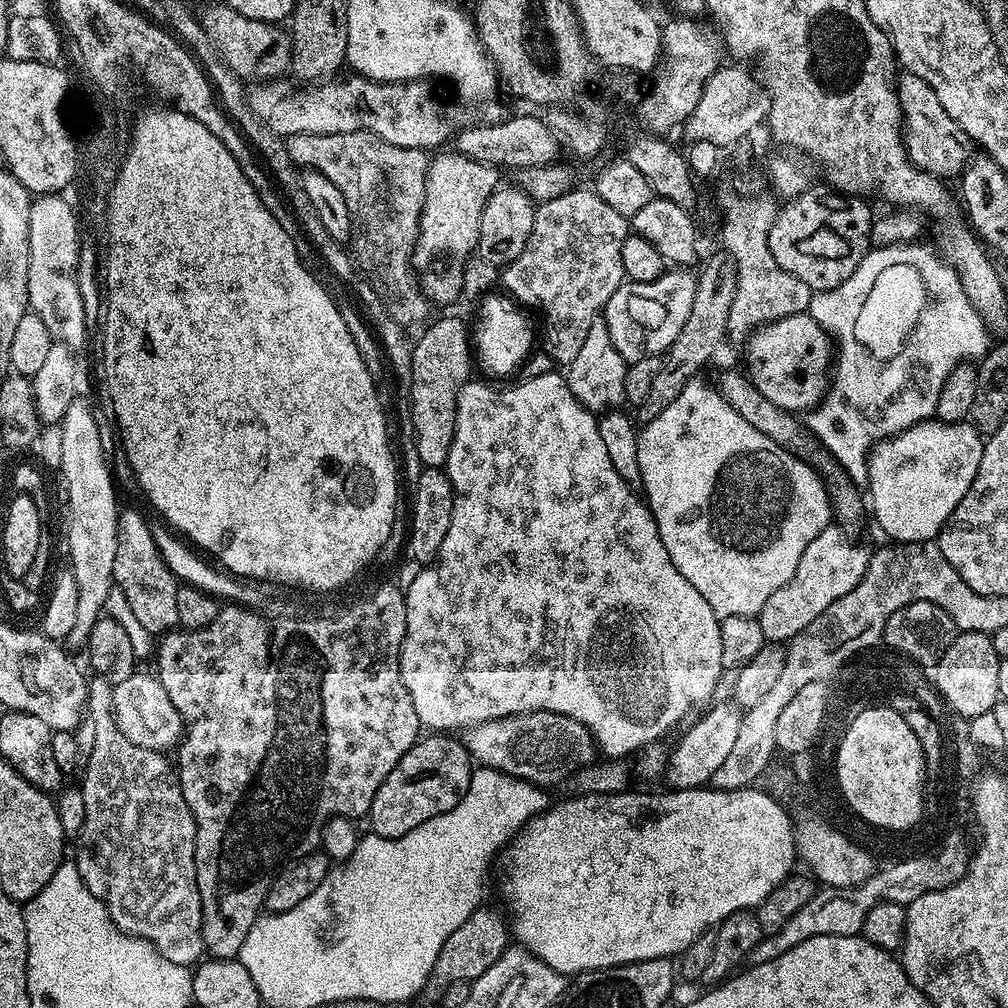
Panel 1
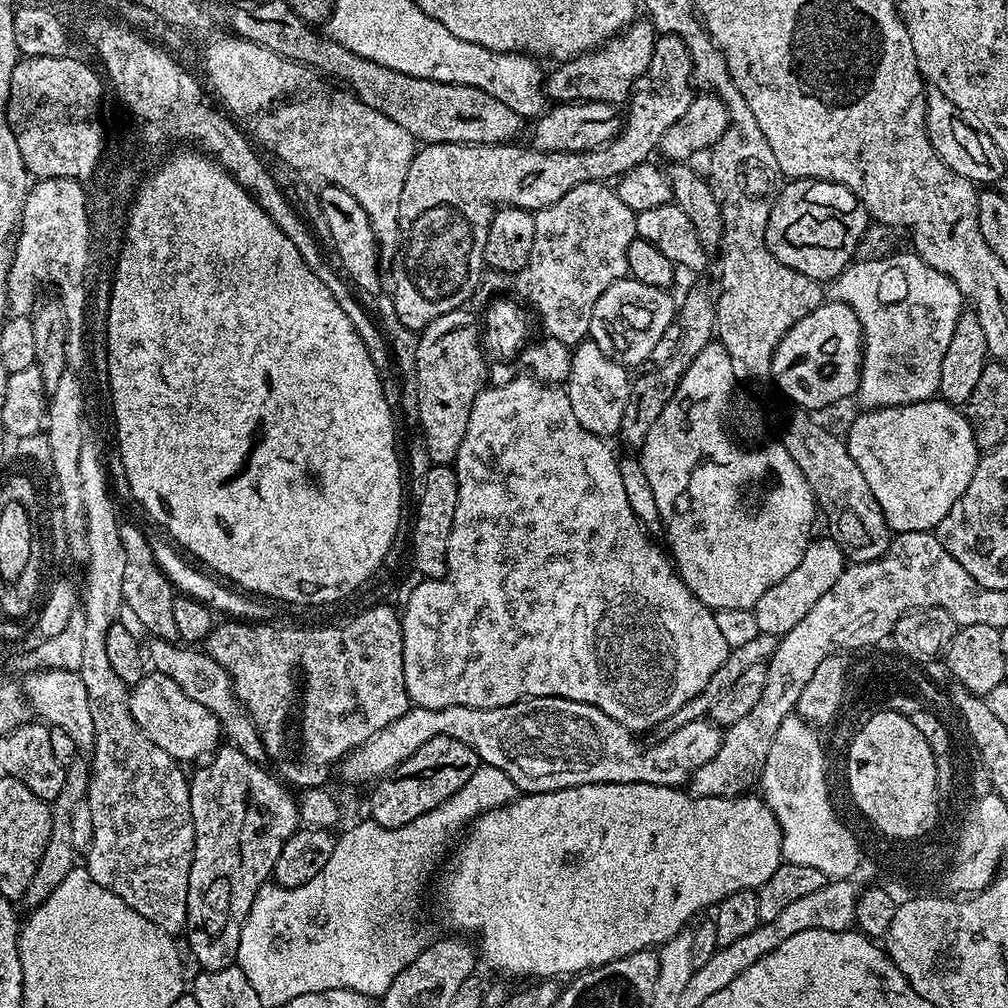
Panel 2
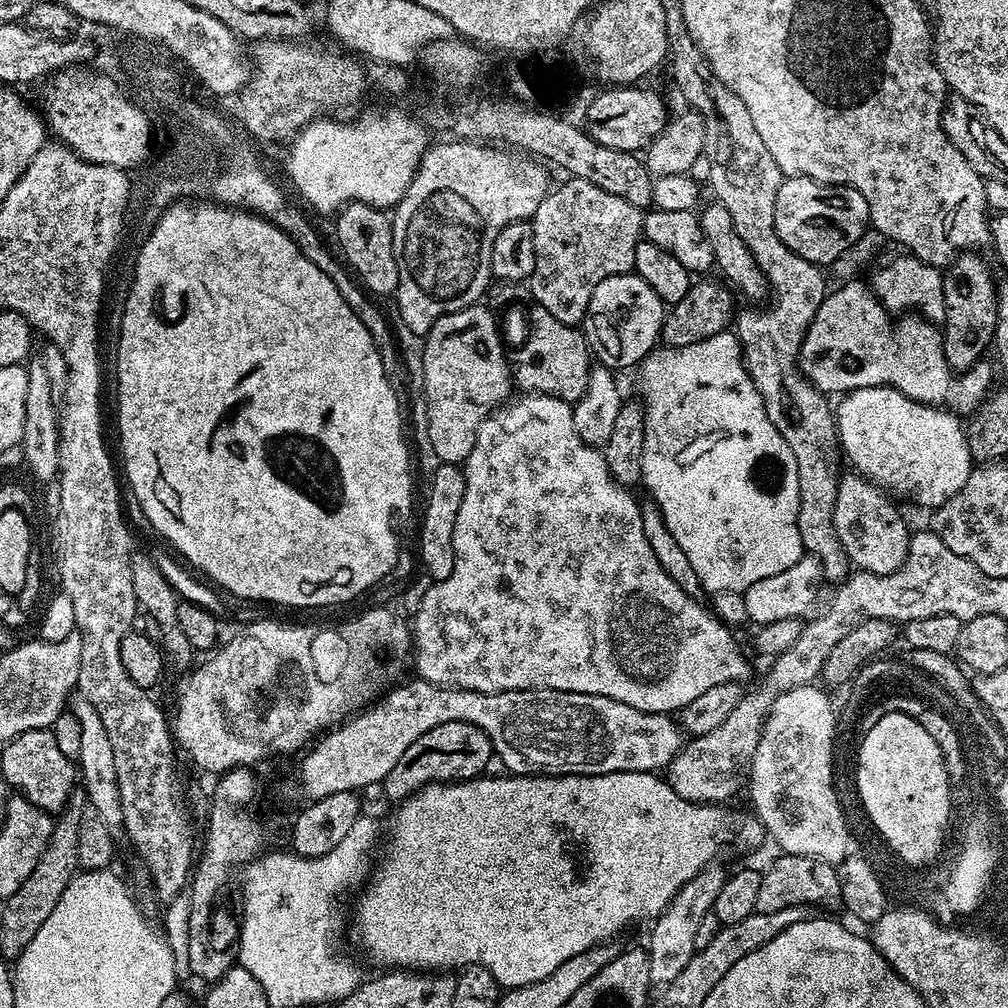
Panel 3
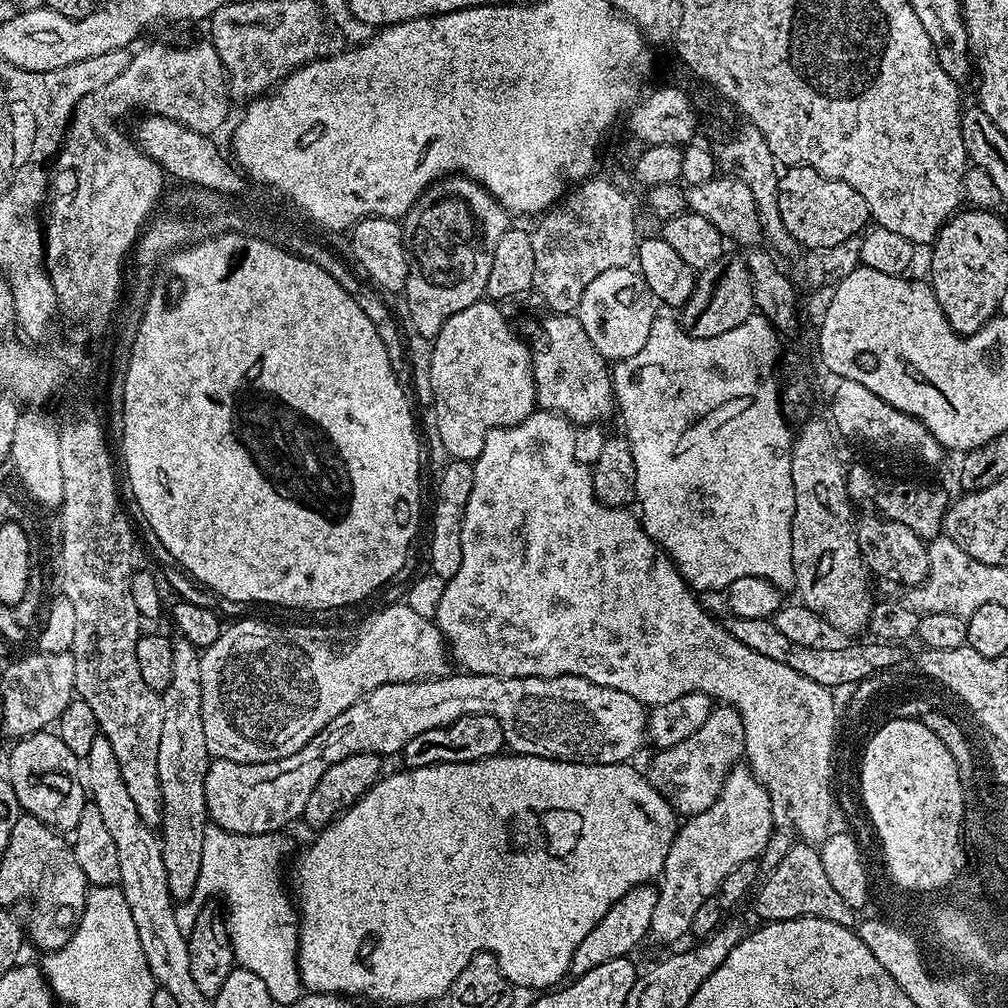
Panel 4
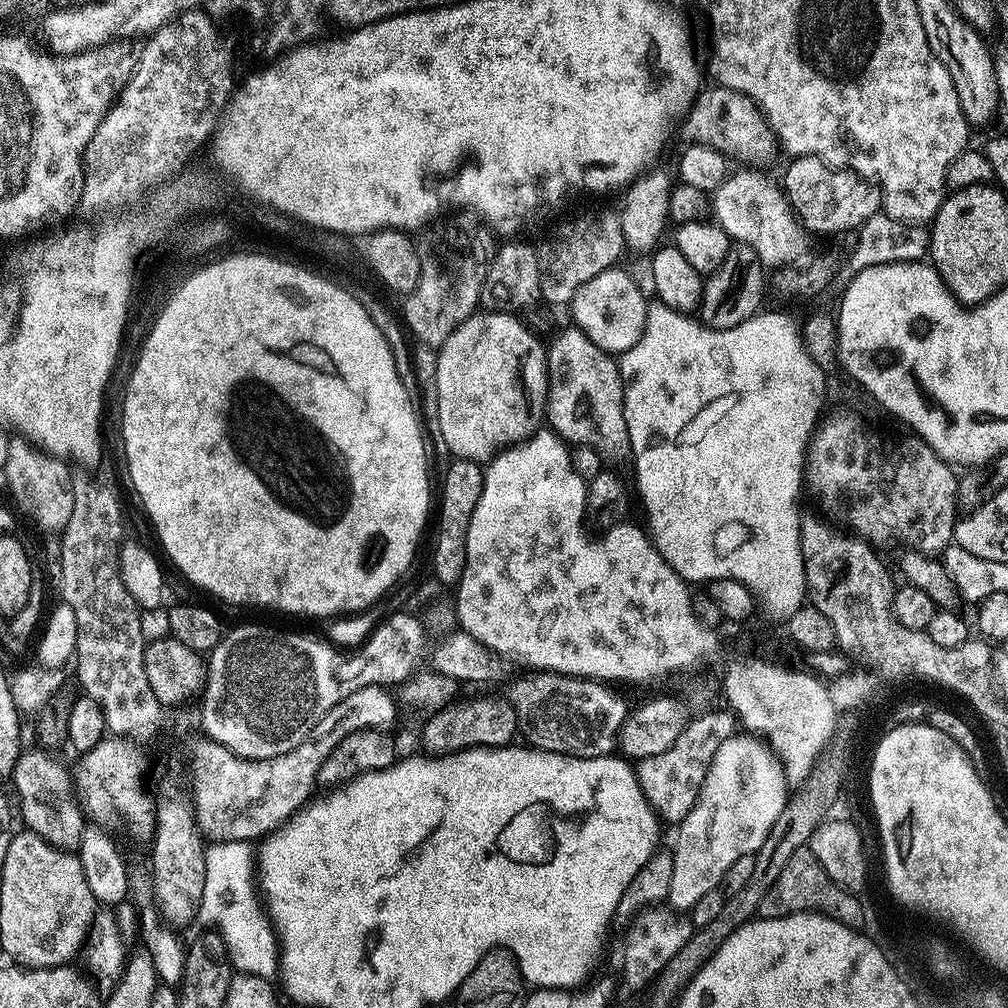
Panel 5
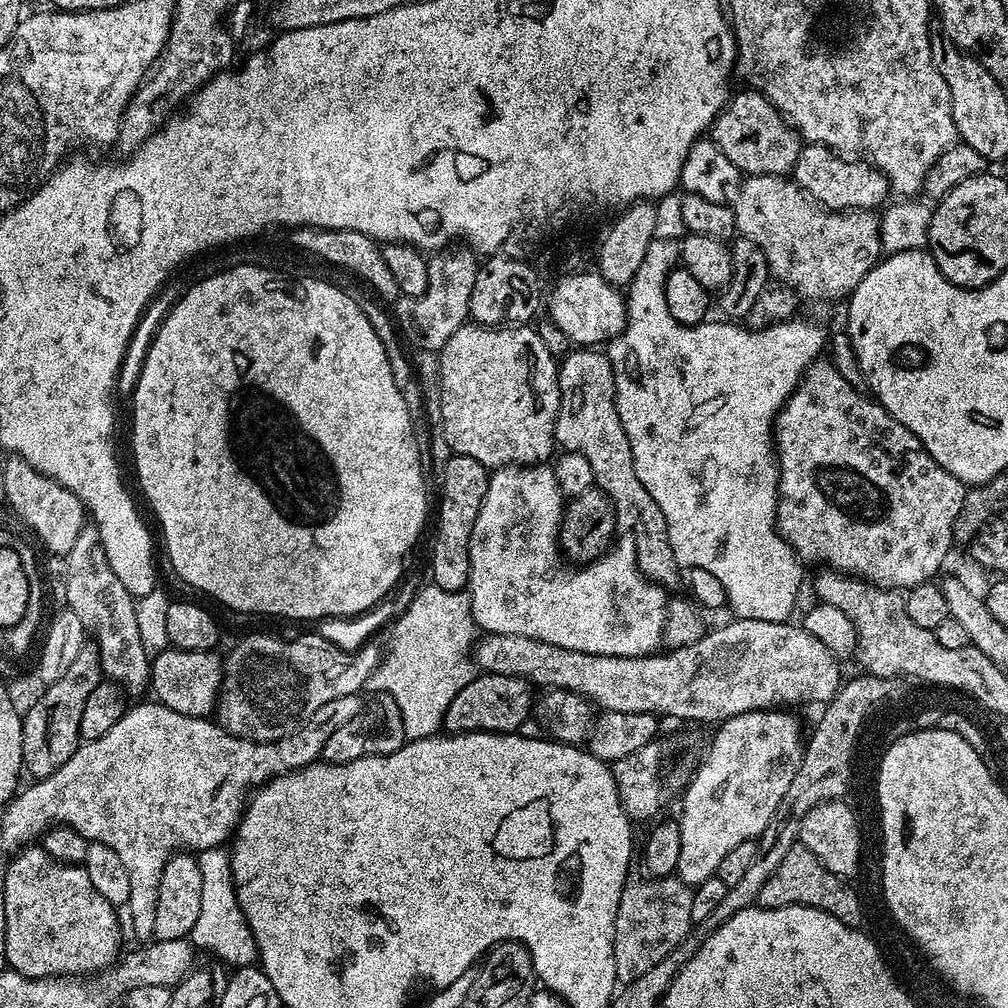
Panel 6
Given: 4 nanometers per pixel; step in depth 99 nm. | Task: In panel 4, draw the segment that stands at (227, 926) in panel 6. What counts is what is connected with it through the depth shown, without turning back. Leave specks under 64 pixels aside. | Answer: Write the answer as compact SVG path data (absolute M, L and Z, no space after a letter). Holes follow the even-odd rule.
M209 823L202 838L202 870L198 870L196 883L197 897L205 896L208 902L215 901L212 900L215 896L224 899L236 964L266 982L266 990L270 990L276 1006L290 1006L302 995L298 959L300 917L286 887L285 873L284 876L280 873L280 860L288 856L288 840L284 835L283 831L234 834Z

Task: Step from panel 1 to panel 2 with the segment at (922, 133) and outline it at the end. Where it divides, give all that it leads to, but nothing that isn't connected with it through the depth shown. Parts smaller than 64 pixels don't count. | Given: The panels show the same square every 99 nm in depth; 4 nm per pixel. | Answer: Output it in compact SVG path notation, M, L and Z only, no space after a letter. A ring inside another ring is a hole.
M935 90L929 93L924 106L924 129L928 132L928 141L932 144L932 149L938 158L946 166L950 166L954 174L972 181L977 186L995 185L996 179L1005 175L1005 161L994 158L985 137L961 113L957 112L950 98L946 98L941 92Z

